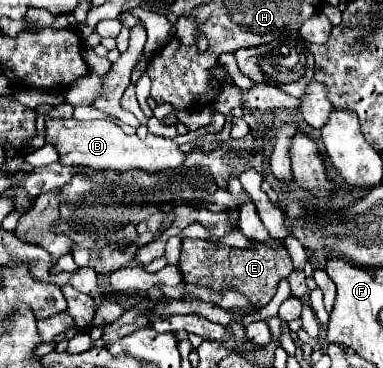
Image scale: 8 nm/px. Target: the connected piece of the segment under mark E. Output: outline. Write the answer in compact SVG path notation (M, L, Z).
M185 238L179 258L179 270L187 284L201 284L211 290L233 288L245 294L245 298L249 298L253 306L263 308L275 296L281 278L285 278L293 270L293 264L289 252L283 246L271 248L269 244L253 242L247 248L227 248L221 244L213 246L213 242L207 240Z

